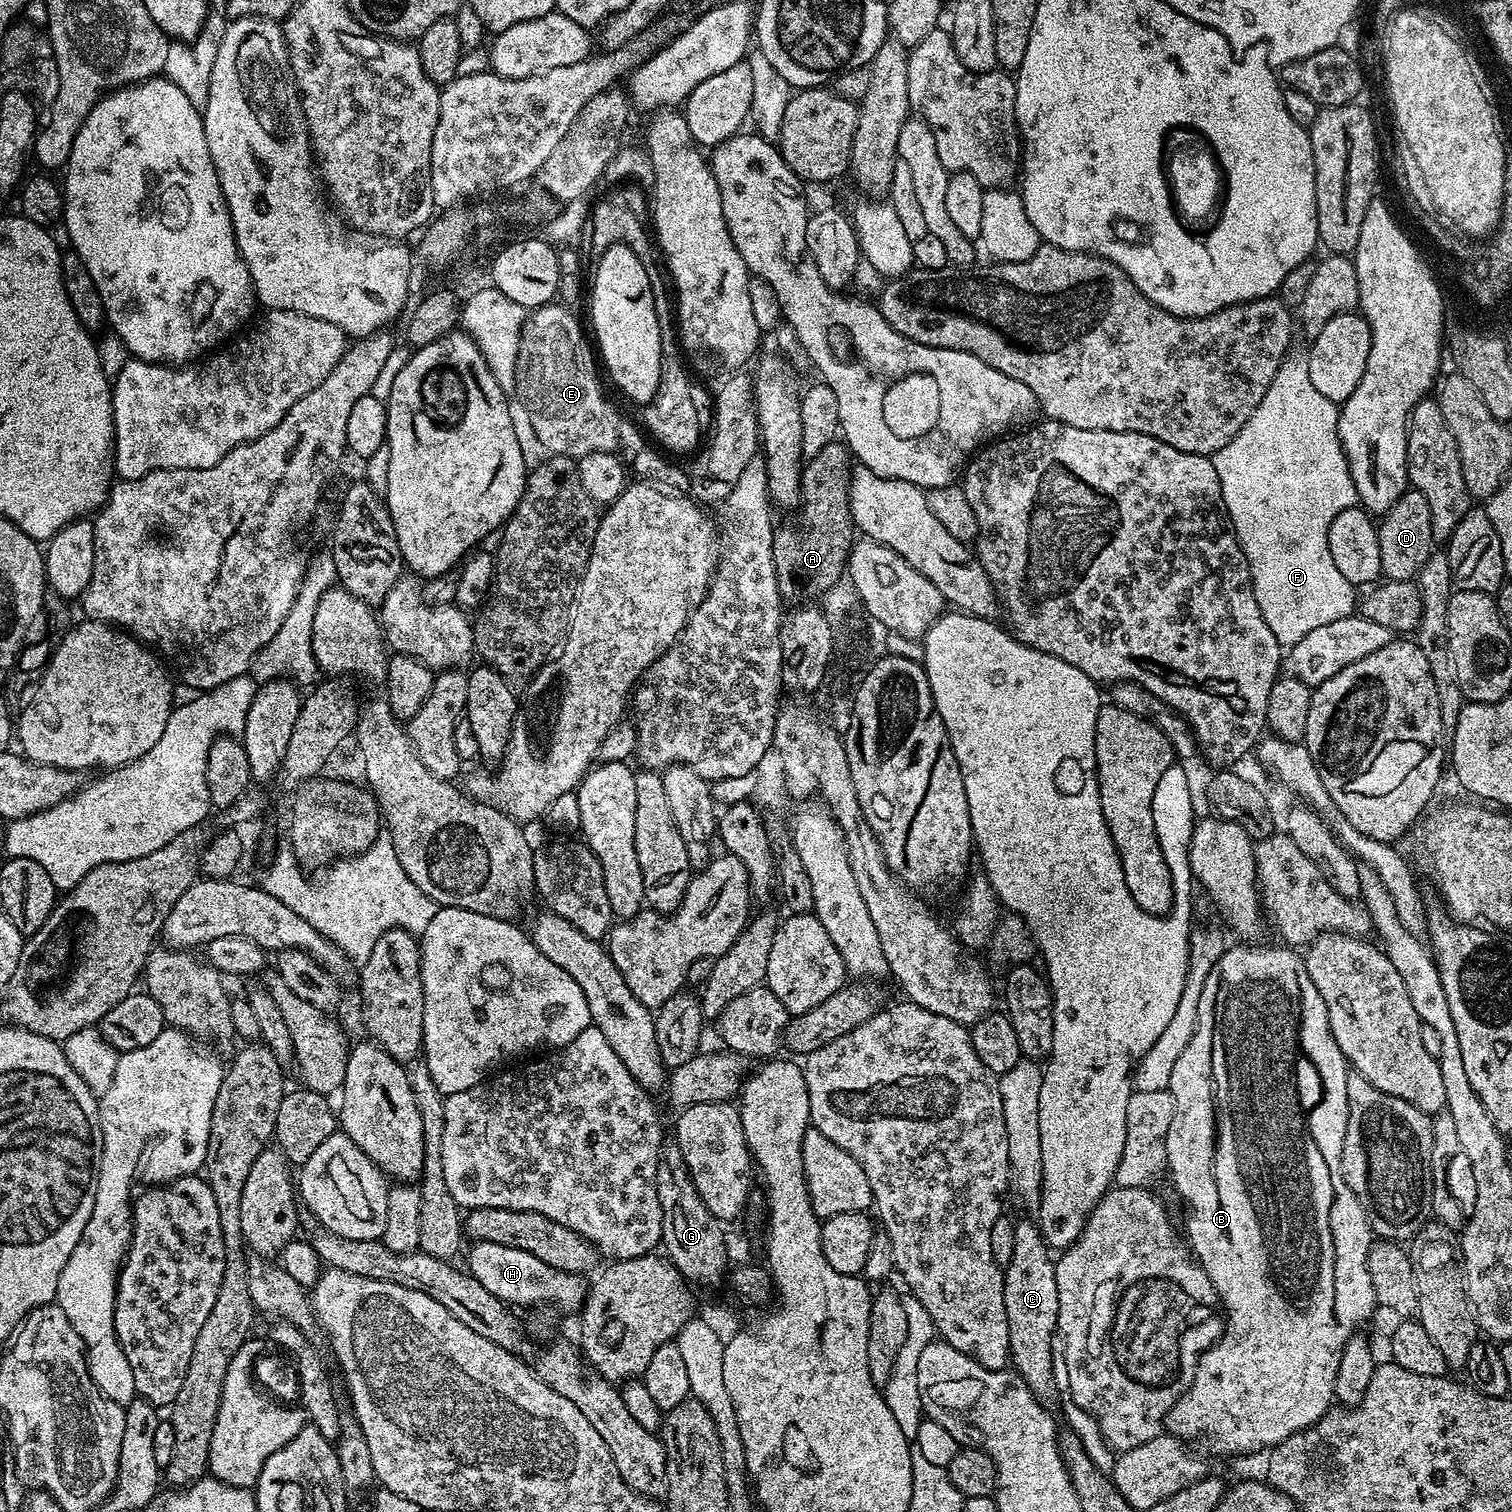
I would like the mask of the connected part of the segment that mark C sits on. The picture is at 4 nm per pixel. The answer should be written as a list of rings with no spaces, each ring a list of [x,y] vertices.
[[[1017,1219],[1014,1224],[1014,1254],[1004,1268],[1004,1301],[1006,1302],[1006,1322],[1010,1326],[1010,1346],[1008,1355],[1011,1367],[1017,1376],[1021,1376],[1026,1386],[1037,1400],[1048,1402],[1056,1392],[1056,1368],[1052,1365],[1052,1340],[1057,1339],[1058,1322],[1058,1282],[1053,1253],[1040,1236],[1039,1227],[1031,1219]]]

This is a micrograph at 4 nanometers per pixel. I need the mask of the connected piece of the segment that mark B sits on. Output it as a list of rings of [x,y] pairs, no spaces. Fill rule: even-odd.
[[[1279,946],[1280,948],[1232,948],[1229,947],[1219,958],[1217,965],[1210,971],[1209,978],[1202,990],[1201,1001],[1198,1002],[1196,1029],[1193,1030],[1193,1037],[1190,1038],[1189,1045],[1183,1050],[1178,1062],[1174,1065],[1173,1074],[1170,1076],[1168,1091],[1174,1096],[1174,1118],[1170,1123],[1169,1133],[1166,1134],[1166,1154],[1167,1171],[1172,1172],[1172,1184],[1176,1187],[1176,1192],[1189,1204],[1192,1209],[1188,1212],[1188,1232],[1186,1231],[1187,1241],[1190,1243],[1190,1251],[1195,1259],[1204,1268],[1204,1273],[1210,1278],[1210,1282],[1214,1282],[1216,1293],[1220,1296],[1220,1303],[1224,1309],[1226,1323],[1224,1332],[1220,1336],[1220,1341],[1210,1350],[1206,1350],[1200,1359],[1198,1370],[1194,1374],[1194,1382],[1190,1382],[1190,1386],[1182,1394],[1182,1398],[1178,1398],[1178,1402],[1174,1402],[1174,1406],[1168,1411],[1166,1428],[1173,1436],[1177,1436],[1185,1442],[1193,1442],[1192,1440],[1209,1440],[1214,1447],[1220,1452],[1229,1452],[1232,1458],[1245,1455],[1250,1452],[1260,1452],[1264,1448],[1274,1448],[1281,1444],[1286,1438],[1290,1438],[1295,1432],[1306,1430],[1312,1424],[1316,1424],[1334,1404],[1334,1382],[1338,1374],[1338,1366],[1342,1362],[1342,1352],[1344,1343],[1354,1335],[1357,1335],[1359,1326],[1363,1320],[1368,1320],[1372,1316],[1372,1311],[1377,1311],[1378,1305],[1376,1295],[1374,1294],[1374,1282],[1370,1278],[1370,1270],[1368,1269],[1368,1255],[1372,1250],[1374,1243],[1374,1233],[1372,1230],[1372,1221],[1369,1213],[1363,1204],[1354,1194],[1354,1190],[1350,1190],[1350,1186],[1346,1186],[1346,1178],[1342,1174],[1342,1146],[1346,1138],[1346,1122],[1348,1121],[1348,1099],[1346,1098],[1346,1082],[1348,1081],[1348,1073],[1350,1065],[1345,1060],[1342,1050],[1338,1046],[1338,1042],[1334,1042],[1334,1034],[1330,1030],[1330,1018],[1326,1010],[1326,1002],[1322,1002],[1322,994],[1318,994],[1318,986],[1314,986],[1314,982],[1310,982],[1310,974],[1304,965],[1304,956],[1299,951],[1293,950],[1288,946]]]

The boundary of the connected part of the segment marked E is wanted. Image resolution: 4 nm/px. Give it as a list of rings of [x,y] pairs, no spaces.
[[[553,302],[550,304],[543,304],[541,308],[533,308],[531,309],[530,315],[527,317],[527,320],[524,323],[524,326],[521,330],[521,340],[518,342],[518,354],[517,354],[517,366],[516,366],[516,377],[515,377],[515,399],[520,399],[520,404],[522,407],[524,407],[524,412],[526,415],[528,415],[528,420],[530,423],[532,423],[532,432],[534,435],[537,436],[538,439],[540,439],[540,444],[544,448],[549,448],[547,451],[551,453],[553,456],[570,456],[573,458],[579,458],[581,456],[585,456],[586,454],[590,454],[591,452],[610,452],[615,453],[617,449],[620,447],[620,441],[622,439],[622,433],[620,433],[620,424],[618,421],[616,421],[616,412],[614,409],[611,408],[610,405],[608,405],[608,400],[606,397],[604,397],[604,392],[602,389],[600,389],[600,376],[598,373],[596,373],[596,364],[598,368],[598,356],[597,353],[594,351],[593,345],[590,343],[588,345],[588,340],[586,337],[584,337],[584,332],[582,329],[580,329],[580,324],[578,321],[576,321],[576,316],[573,309],[571,307],[565,306],[564,304],[560,302]]]

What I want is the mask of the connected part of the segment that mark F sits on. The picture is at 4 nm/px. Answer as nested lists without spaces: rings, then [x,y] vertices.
[[[1289,351],[1278,366],[1266,398],[1258,402],[1246,426],[1211,457],[1214,470],[1218,470],[1228,518],[1250,566],[1254,598],[1262,610],[1262,618],[1266,618],[1266,626],[1270,626],[1282,646],[1297,644],[1310,630],[1353,615],[1358,604],[1357,589],[1334,566],[1328,541],[1334,518],[1358,504],[1354,478],[1338,434],[1340,409],[1330,398],[1322,398],[1314,382],[1310,382],[1307,355],[1296,351]]]

